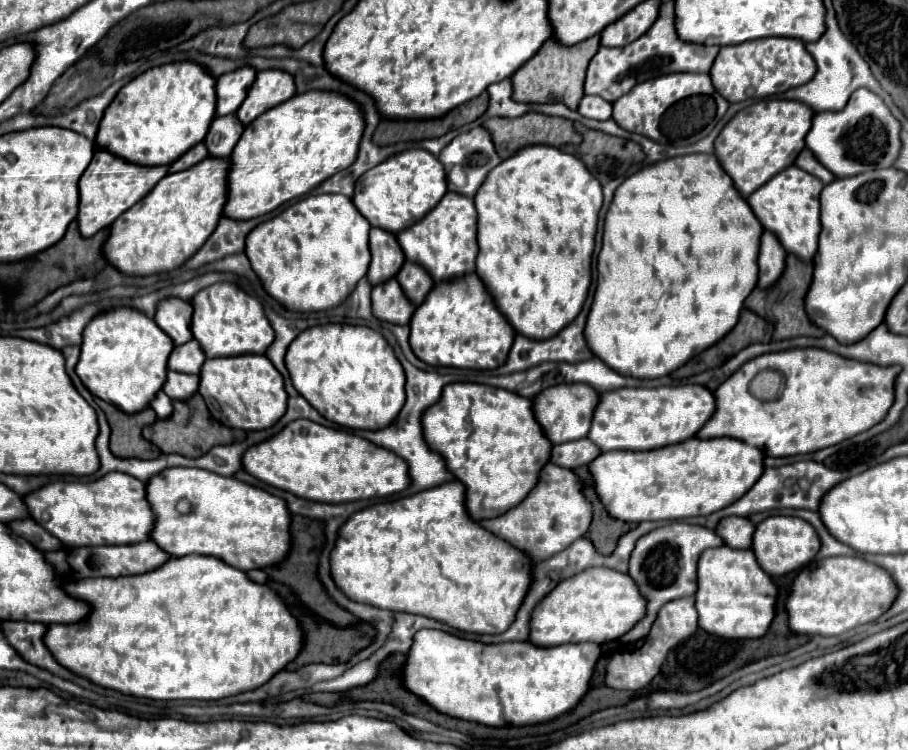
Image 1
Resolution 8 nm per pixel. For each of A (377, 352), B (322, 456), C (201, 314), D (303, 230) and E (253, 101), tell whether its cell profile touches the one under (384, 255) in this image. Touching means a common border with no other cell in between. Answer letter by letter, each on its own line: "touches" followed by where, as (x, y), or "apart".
A: apart
B: apart
C: apart
D: touches (369, 251)
E: apart

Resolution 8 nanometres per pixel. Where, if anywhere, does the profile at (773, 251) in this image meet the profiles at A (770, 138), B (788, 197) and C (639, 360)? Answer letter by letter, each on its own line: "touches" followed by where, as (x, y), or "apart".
A: apart
B: touches (777, 238)
C: touches (757, 258)

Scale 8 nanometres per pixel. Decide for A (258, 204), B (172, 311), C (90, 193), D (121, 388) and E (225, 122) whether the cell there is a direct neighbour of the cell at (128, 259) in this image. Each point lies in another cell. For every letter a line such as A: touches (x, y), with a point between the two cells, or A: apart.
A: touches (228, 185)
B: apart
C: touches (139, 201)
D: apart
E: touches (219, 156)

